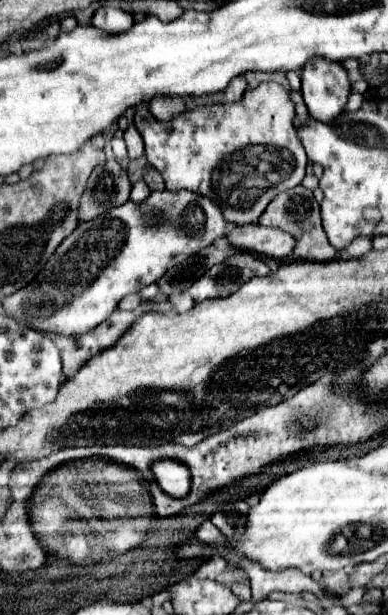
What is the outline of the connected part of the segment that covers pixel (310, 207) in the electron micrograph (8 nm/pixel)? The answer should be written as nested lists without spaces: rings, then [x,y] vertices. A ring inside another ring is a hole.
[[[297,185],[289,191],[279,193],[265,209],[265,213],[259,217],[261,225],[269,225],[269,227],[279,227],[291,235],[297,235],[297,247],[291,255],[291,259],[319,259],[319,261],[327,261],[327,259],[335,259],[337,251],[329,245],[327,235],[321,227],[321,217],[319,217],[319,203],[315,201],[313,193],[309,189],[305,189],[303,185]]]

